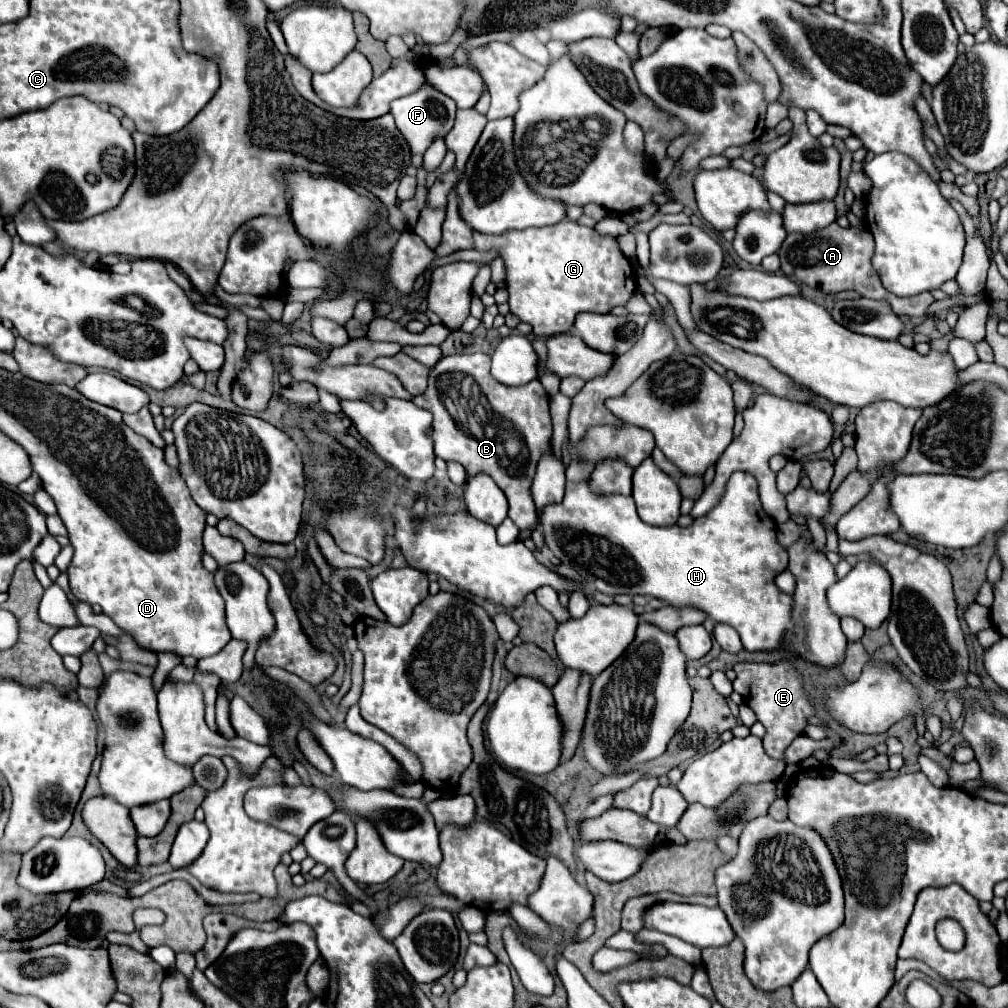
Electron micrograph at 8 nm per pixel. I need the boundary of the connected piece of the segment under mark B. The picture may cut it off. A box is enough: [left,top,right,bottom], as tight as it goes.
[411,353,551,529]

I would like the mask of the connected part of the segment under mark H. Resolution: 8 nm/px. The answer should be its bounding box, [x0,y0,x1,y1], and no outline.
[539,471,791,651]

